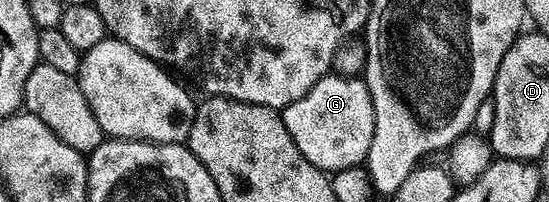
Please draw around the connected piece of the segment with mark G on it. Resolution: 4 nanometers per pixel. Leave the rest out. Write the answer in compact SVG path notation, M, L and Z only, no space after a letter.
M333 78L318 80L299 100L280 111L291 140L303 152L303 156L315 168L326 172L347 170L360 166L369 157L373 139L373 101L366 83L357 78Z

